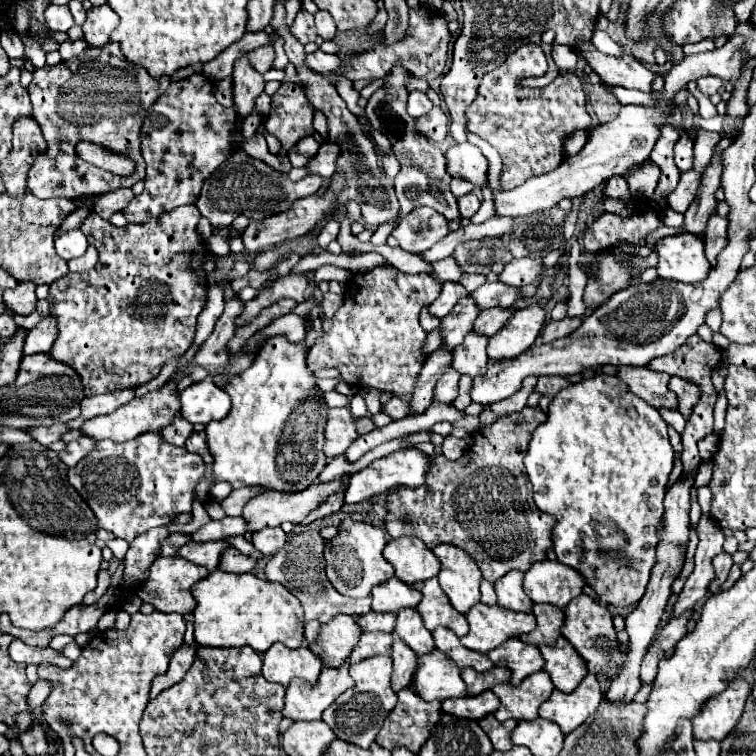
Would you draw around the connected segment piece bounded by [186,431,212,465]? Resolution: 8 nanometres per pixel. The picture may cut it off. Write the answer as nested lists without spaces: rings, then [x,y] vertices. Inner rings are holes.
[[[200,431],[200,433],[192,433],[190,439],[186,441],[186,449],[190,453],[198,453],[206,465],[212,465],[212,453],[208,449],[208,441],[206,441],[206,433]]]

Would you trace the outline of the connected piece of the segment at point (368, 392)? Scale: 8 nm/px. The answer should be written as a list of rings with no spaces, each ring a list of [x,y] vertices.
[[[364,389],[364,391],[360,391],[360,395],[364,397],[366,407],[368,407],[368,411],[370,411],[372,415],[380,411],[380,393],[378,393],[376,389]]]

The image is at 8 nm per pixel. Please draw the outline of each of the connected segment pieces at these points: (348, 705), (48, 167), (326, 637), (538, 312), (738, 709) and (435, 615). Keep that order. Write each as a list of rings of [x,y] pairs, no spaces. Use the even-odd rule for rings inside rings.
[[[378,655],[372,659],[364,659],[362,663],[350,665],[350,677],[356,681],[356,685],[346,693],[342,693],[322,715],[322,719],[330,725],[330,729],[336,733],[338,739],[360,747],[370,747],[384,719],[396,705],[396,693],[390,687],[390,675],[392,675],[392,659],[388,655]]]
[[[108,43],[104,47],[88,47],[82,55],[74,57],[72,61],[62,61],[56,67],[42,67],[34,71],[34,79],[28,87],[34,119],[40,123],[44,139],[46,139],[46,151],[40,153],[34,161],[34,165],[28,171],[28,187],[30,191],[40,199],[50,197],[66,197],[66,199],[82,199],[82,197],[98,197],[108,191],[116,191],[120,187],[132,187],[136,181],[144,179],[146,163],[140,153],[140,127],[142,127],[142,113],[148,111],[148,107],[166,91],[170,85],[170,77],[154,79],[148,75],[146,69],[132,65],[120,51],[118,43]],[[80,139],[90,139],[96,143],[106,143],[114,147],[114,151],[126,151],[132,159],[136,159],[136,171],[128,177],[106,173],[92,163],[82,161],[78,155],[74,155],[74,147]]]
[[[336,615],[320,627],[318,639],[310,645],[310,651],[320,657],[324,667],[338,667],[348,659],[354,643],[358,643],[360,633],[362,629],[354,617]]]
[[[528,305],[516,311],[508,323],[488,339],[488,355],[492,359],[512,359],[530,349],[546,323],[546,313],[540,305]]]
[[[734,675],[728,681],[726,691],[710,697],[700,713],[692,719],[694,739],[722,741],[734,729],[734,723],[738,723],[742,717],[750,691],[752,685],[748,679],[744,675]]]
[[[436,577],[424,581],[420,591],[424,597],[416,609],[422,615],[422,621],[428,631],[434,631],[438,625],[444,625],[444,627],[452,629],[458,637],[464,637],[468,633],[466,617],[462,613],[454,611],[454,607],[446,599],[446,593],[440,589]]]

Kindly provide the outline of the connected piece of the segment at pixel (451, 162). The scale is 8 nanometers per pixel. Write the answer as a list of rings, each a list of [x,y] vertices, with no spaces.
[[[472,143],[454,145],[446,153],[448,173],[452,177],[466,178],[476,188],[488,185],[488,161]]]

